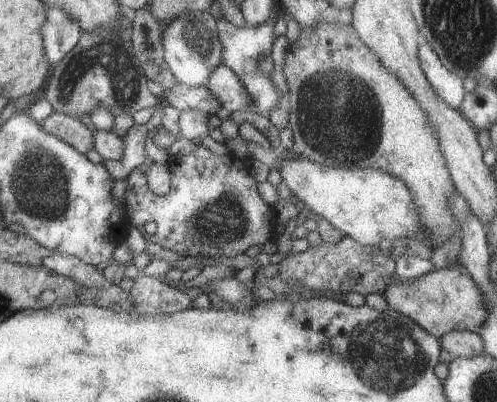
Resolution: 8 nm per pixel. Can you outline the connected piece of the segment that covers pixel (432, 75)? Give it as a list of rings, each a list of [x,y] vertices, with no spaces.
[[[423,39],[417,45],[418,65],[420,71],[424,73],[426,81],[430,83],[430,87],[434,89],[434,93],[452,109],[458,109],[466,91],[462,86],[462,80],[456,75],[450,73],[446,67],[440,63],[438,57],[428,42]]]

